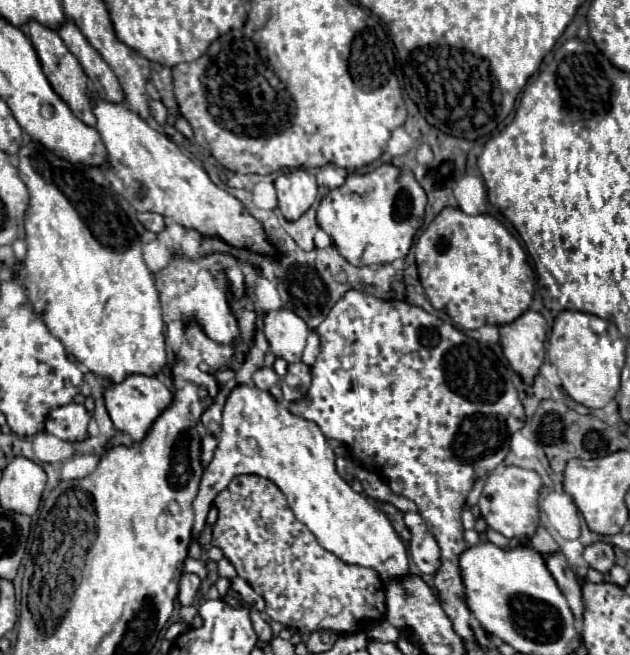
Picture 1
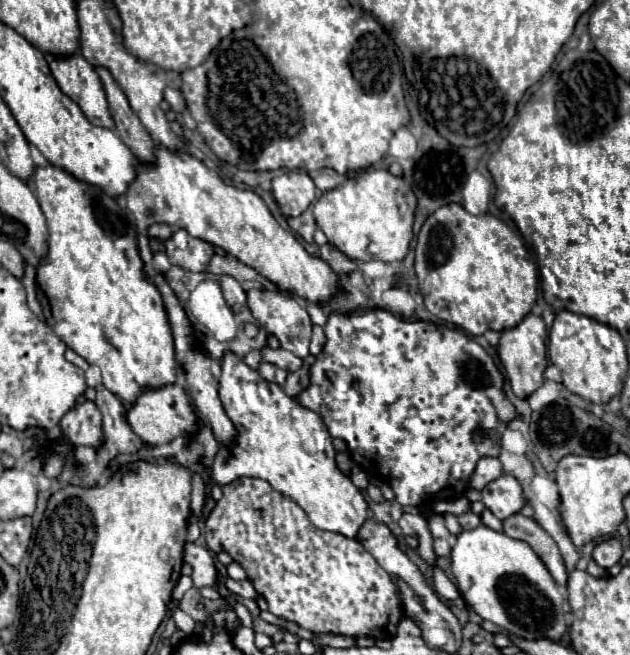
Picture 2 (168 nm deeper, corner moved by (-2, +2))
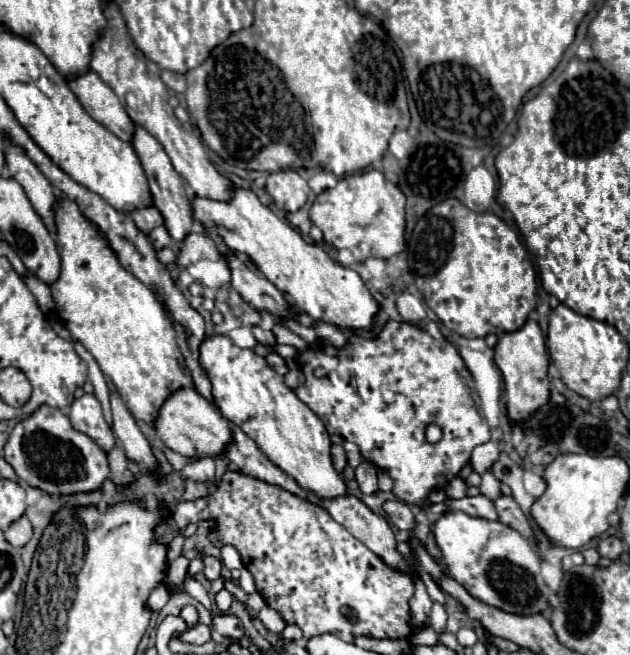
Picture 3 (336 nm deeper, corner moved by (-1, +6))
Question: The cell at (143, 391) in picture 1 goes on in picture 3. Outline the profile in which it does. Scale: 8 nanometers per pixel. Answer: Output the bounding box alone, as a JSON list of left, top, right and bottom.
[155,387,231,457]

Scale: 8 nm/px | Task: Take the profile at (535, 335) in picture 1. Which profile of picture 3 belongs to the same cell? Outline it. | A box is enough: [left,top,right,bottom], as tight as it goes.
[495,319,549,423]

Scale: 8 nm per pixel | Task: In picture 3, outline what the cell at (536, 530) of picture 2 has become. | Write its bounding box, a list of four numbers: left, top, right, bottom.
[495,495,535,543]

